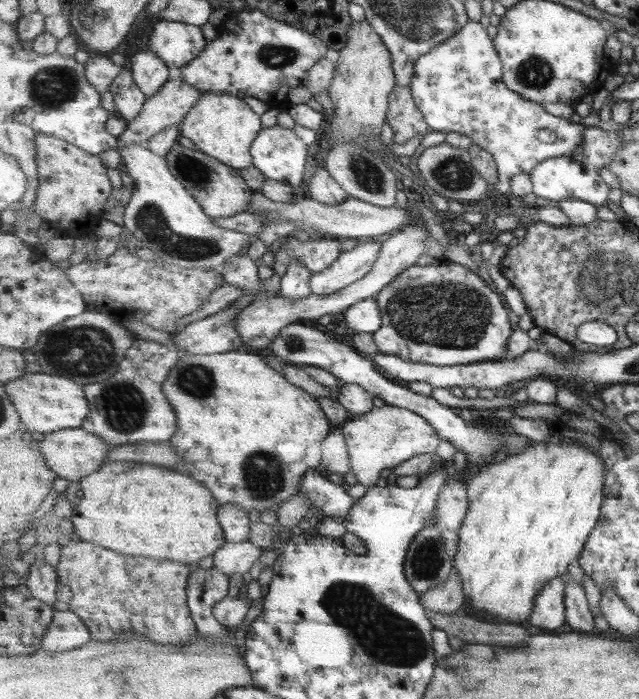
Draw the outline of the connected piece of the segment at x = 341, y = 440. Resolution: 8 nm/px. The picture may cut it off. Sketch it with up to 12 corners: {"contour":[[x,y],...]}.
{"contour":[[341,427],[321,443],[316,471],[323,476],[352,473]]}

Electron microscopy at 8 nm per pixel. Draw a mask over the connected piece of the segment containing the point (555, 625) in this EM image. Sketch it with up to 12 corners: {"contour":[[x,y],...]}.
{"contour":[[555,577],[536,599],[530,627],[567,623],[567,583]]}

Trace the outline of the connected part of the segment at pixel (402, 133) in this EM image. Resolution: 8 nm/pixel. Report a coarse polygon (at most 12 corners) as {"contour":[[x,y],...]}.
{"contour":[[410,86],[393,89],[387,121],[399,145],[432,131]]}

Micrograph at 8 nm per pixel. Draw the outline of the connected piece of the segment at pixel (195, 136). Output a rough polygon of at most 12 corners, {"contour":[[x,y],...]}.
{"contour":[[204,93],[180,132],[241,171],[261,115],[238,95]]}

